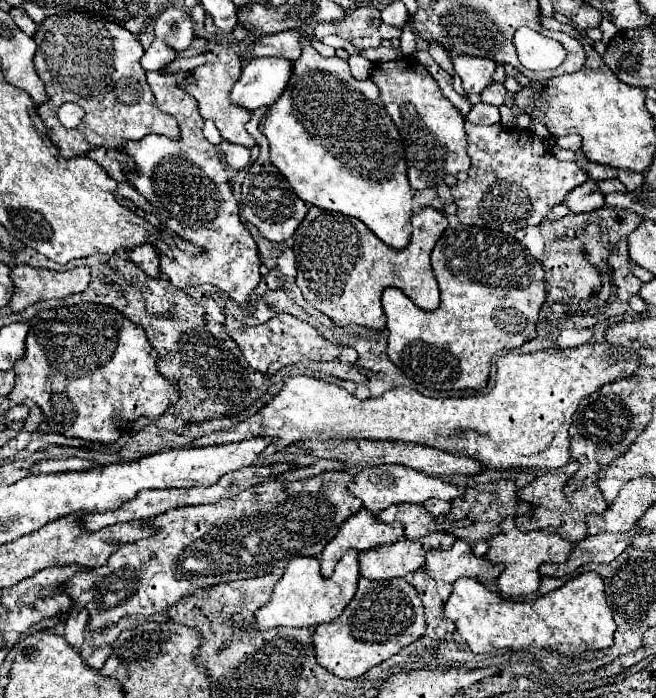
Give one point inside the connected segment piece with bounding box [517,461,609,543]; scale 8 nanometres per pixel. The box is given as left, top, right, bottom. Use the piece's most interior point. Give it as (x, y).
(552, 507)

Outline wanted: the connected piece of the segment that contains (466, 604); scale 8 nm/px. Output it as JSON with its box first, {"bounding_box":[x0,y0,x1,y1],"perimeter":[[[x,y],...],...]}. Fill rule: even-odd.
{"bounding_box":[445,571,617,653],"perimeter":[[[595,571],[581,573],[557,591],[539,595],[531,601],[501,597],[479,581],[461,577],[453,583],[453,593],[445,603],[445,617],[455,623],[459,635],[467,641],[473,653],[491,653],[503,647],[525,649],[531,647],[531,643],[561,653],[603,649],[613,645],[613,633],[617,629],[605,601],[601,577]]]}

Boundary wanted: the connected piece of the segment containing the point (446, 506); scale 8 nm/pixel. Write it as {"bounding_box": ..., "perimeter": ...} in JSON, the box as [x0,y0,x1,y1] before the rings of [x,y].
{"bounding_box":[423,499,451,515],"perimeter":[[[429,499],[423,503],[425,509],[431,513],[431,515],[441,515],[441,513],[449,513],[451,509],[451,503],[449,501],[439,501],[439,499]]]}

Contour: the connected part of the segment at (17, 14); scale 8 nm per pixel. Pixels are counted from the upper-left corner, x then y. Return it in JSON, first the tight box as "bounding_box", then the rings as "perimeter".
{"bounding_box":[9,7,37,35],"perimeter":[[[13,7],[13,9],[9,11],[9,15],[11,15],[11,19],[15,21],[15,25],[17,25],[23,33],[27,33],[27,35],[33,35],[33,33],[35,33],[37,25],[27,17],[25,11],[21,11],[19,7]]]}

